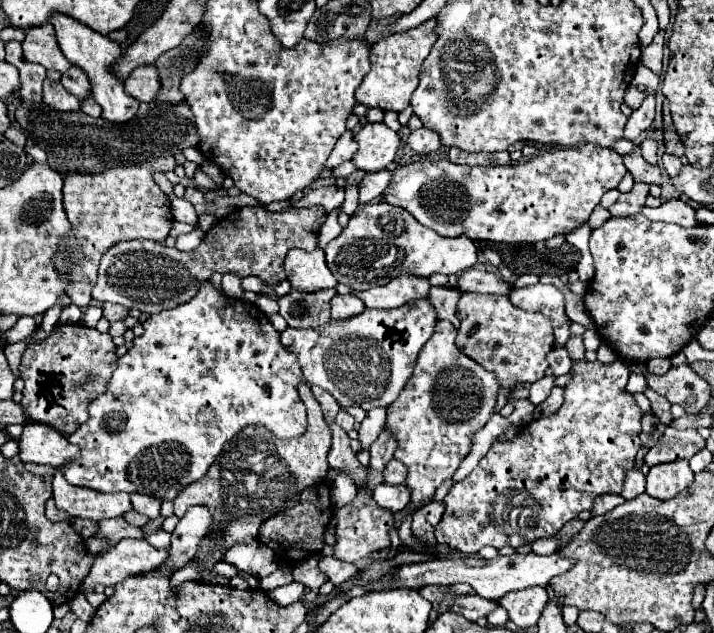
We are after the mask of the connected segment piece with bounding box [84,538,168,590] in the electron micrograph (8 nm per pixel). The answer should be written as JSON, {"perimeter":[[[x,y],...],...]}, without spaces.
{"perimeter":[[[126,538],[94,560],[90,574],[84,578],[84,590],[92,590],[94,584],[116,586],[130,576],[158,568],[166,556],[168,550],[156,550],[144,538]]]}

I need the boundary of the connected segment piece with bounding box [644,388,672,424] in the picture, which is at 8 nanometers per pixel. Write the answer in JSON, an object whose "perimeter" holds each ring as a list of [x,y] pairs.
{"perimeter":[[[646,388],[644,394],[646,394],[646,398],[650,400],[652,412],[654,412],[664,424],[670,424],[670,422],[672,422],[672,416],[670,416],[670,402],[666,402],[666,398],[662,398],[660,394],[656,394],[656,392],[650,390],[650,388]]]}

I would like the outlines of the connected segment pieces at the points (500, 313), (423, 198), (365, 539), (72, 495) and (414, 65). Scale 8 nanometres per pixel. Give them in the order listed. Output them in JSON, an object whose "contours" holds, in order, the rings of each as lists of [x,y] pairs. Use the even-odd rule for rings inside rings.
{"contours":[[[[464,292],[458,300],[456,314],[460,320],[458,348],[462,354],[490,370],[498,378],[500,388],[514,388],[516,384],[536,382],[546,374],[546,354],[554,348],[554,332],[550,320],[542,314],[530,314],[510,304],[506,296]]],[[[582,144],[534,156],[526,162],[510,166],[458,166],[450,160],[424,160],[392,168],[394,182],[386,188],[384,202],[408,210],[420,224],[432,228],[440,236],[468,236],[470,240],[532,244],[548,240],[556,234],[568,234],[584,224],[598,206],[602,194],[616,188],[626,174],[626,166],[618,154],[598,144]]],[[[358,488],[356,498],[350,504],[338,508],[334,516],[336,516],[336,538],[338,538],[338,542],[334,546],[334,556],[336,558],[340,558],[344,562],[358,562],[372,552],[380,552],[380,550],[390,548],[388,532],[394,524],[392,512],[382,510],[374,502],[370,488]]],[[[56,470],[54,474],[52,498],[58,510],[64,510],[74,518],[90,518],[96,522],[118,518],[132,508],[128,492],[102,494],[90,488],[76,488],[64,480],[60,470]]],[[[428,20],[426,24],[420,24],[418,28],[378,40],[370,54],[372,68],[356,90],[356,102],[364,104],[368,108],[380,108],[384,112],[386,110],[402,112],[410,104],[410,94],[418,86],[418,74],[420,74],[422,62],[430,54],[430,48],[436,40],[434,26],[436,26],[436,20]]]]}

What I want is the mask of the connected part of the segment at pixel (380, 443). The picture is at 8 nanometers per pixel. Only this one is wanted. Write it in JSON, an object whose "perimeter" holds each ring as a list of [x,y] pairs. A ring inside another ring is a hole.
{"perimeter":[[[384,430],[380,432],[380,436],[376,438],[376,442],[368,448],[370,450],[370,468],[374,470],[384,470],[384,466],[388,464],[388,460],[394,456],[394,450],[396,450],[396,442],[394,442],[394,434],[390,434],[390,430]]]}

